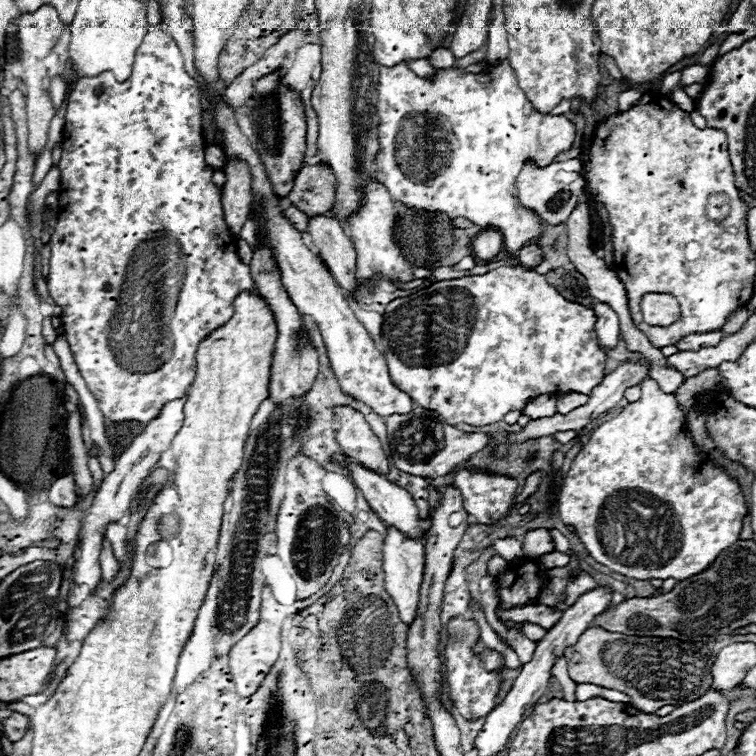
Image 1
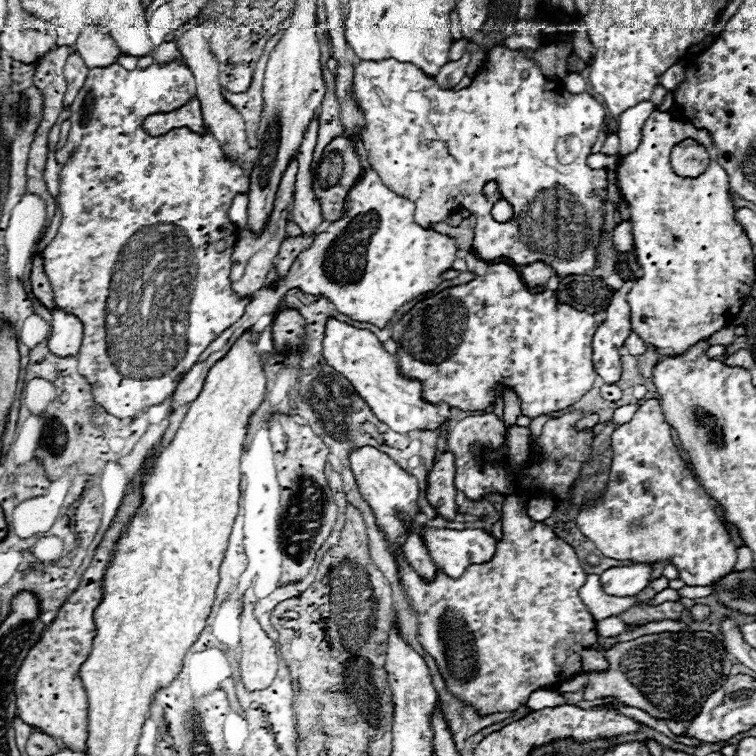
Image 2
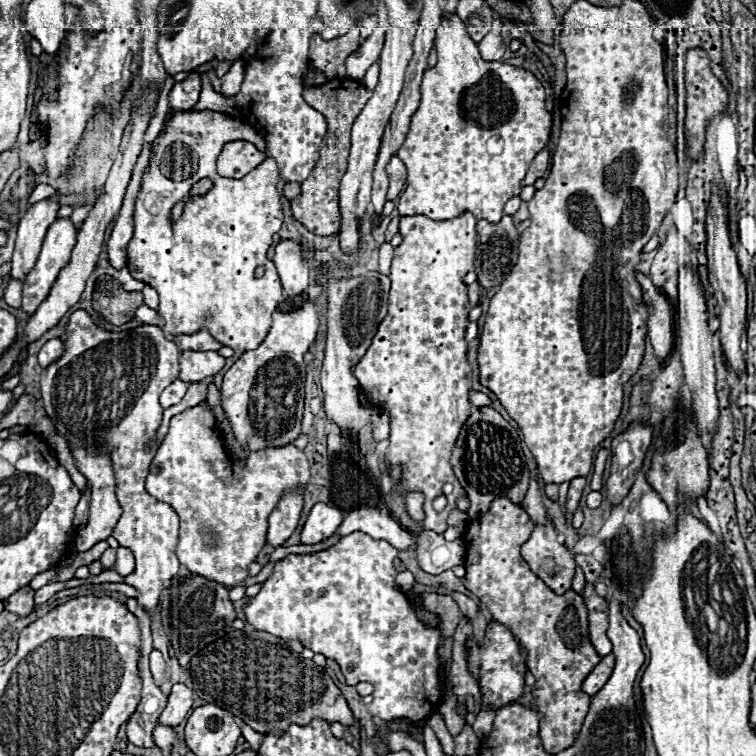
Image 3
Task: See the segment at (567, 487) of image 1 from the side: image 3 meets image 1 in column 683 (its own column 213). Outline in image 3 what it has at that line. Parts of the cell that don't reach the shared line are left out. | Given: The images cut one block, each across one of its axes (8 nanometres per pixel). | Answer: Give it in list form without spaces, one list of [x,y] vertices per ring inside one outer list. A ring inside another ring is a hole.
[[[202,402],[194,408],[172,416],[170,430],[164,436],[162,444],[156,450],[154,460],[150,462],[146,490],[156,500],[170,504],[180,516],[180,534],[176,544],[178,560],[196,576],[216,580],[224,586],[234,586],[248,578],[248,566],[260,554],[266,544],[268,516],[278,506],[280,498],[288,490],[306,490],[310,480],[310,466],[302,450],[292,444],[266,448],[260,452],[248,452],[244,460],[236,458],[228,444],[224,442],[222,430],[216,424],[216,416],[208,402]]]

